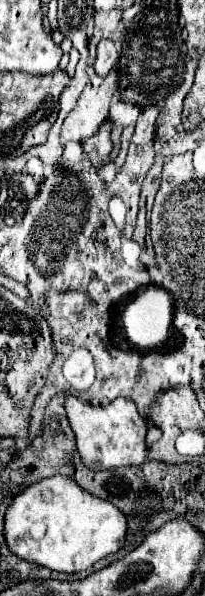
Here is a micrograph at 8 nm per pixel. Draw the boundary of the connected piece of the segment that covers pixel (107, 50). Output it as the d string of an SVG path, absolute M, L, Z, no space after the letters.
M103 39L103 41L97 45L95 71L97 71L101 77L105 77L105 75L111 71L111 67L117 63L117 59L119 59L119 51L117 51L115 43L109 41L109 39Z

